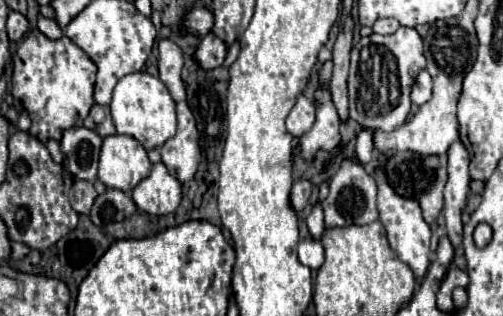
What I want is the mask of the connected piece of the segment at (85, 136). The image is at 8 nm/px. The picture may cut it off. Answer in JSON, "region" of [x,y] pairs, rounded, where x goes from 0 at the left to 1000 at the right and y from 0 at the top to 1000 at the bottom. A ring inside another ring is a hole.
{"region":[[[143,402],[123,427],[119,465],[131,491],[131,535],[147,566],[187,573],[195,547],[195,497],[199,497],[203,434],[191,434],[183,408]]]}

